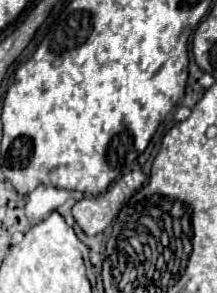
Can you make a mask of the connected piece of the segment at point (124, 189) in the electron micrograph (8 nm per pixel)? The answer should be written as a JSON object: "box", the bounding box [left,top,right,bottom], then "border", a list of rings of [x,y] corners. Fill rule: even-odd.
{"box":[72,170,144,236],"border":[[[133,170],[124,175],[122,178],[110,186],[104,194],[100,196],[86,196],[80,202],[74,204],[72,214],[76,224],[84,230],[86,236],[96,236],[106,230],[106,226],[118,216],[122,202],[132,196],[134,190],[142,187],[144,174],[141,170]]]}

